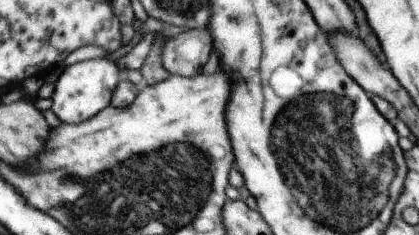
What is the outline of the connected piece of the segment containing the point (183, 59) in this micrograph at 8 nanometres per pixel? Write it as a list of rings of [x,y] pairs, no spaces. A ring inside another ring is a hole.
[[[203,28],[188,30],[162,42],[163,66],[170,74],[197,75],[211,53],[211,37]]]

